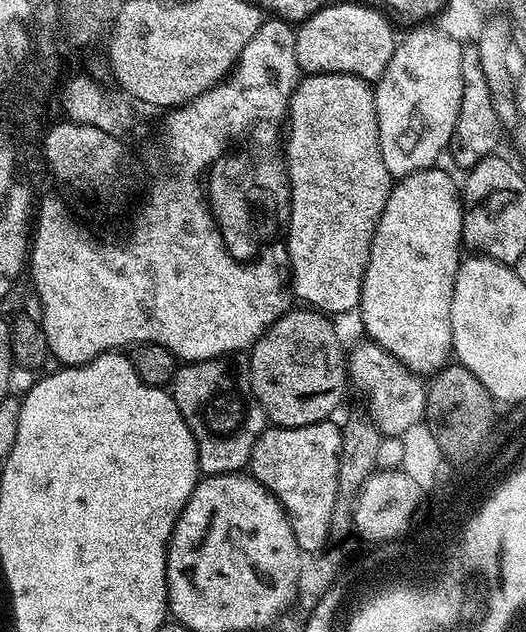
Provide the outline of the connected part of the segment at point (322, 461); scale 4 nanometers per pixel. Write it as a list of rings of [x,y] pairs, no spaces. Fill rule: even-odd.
[[[328,419],[325,421],[313,423],[309,426],[289,427],[288,429],[281,429],[276,427],[264,428],[262,435],[257,439],[257,443],[251,452],[251,459],[249,462],[250,476],[265,486],[266,489],[272,493],[283,504],[283,510],[287,513],[287,518],[291,524],[293,531],[293,539],[297,539],[297,547],[304,554],[315,553],[327,541],[327,520],[333,517],[335,513],[335,500],[338,499],[337,495],[337,467],[339,466],[339,452],[341,451],[341,429],[338,424],[334,425],[334,420]]]

